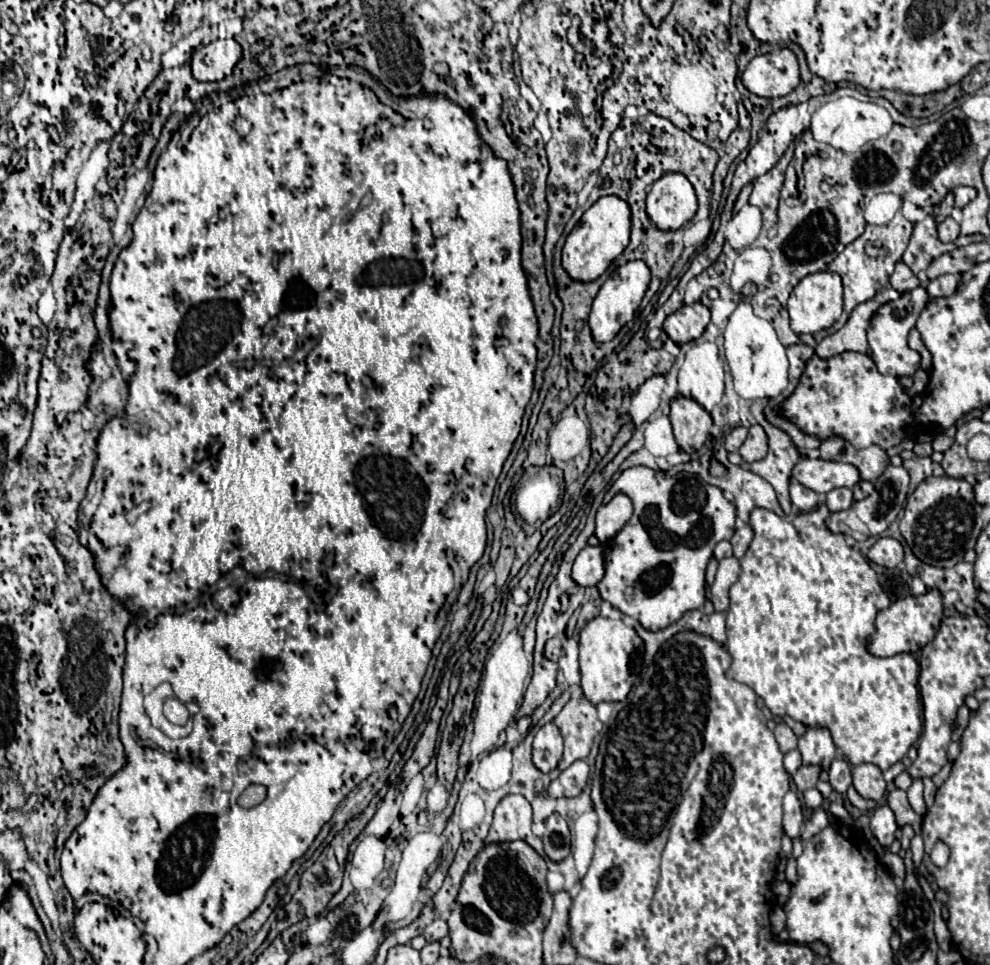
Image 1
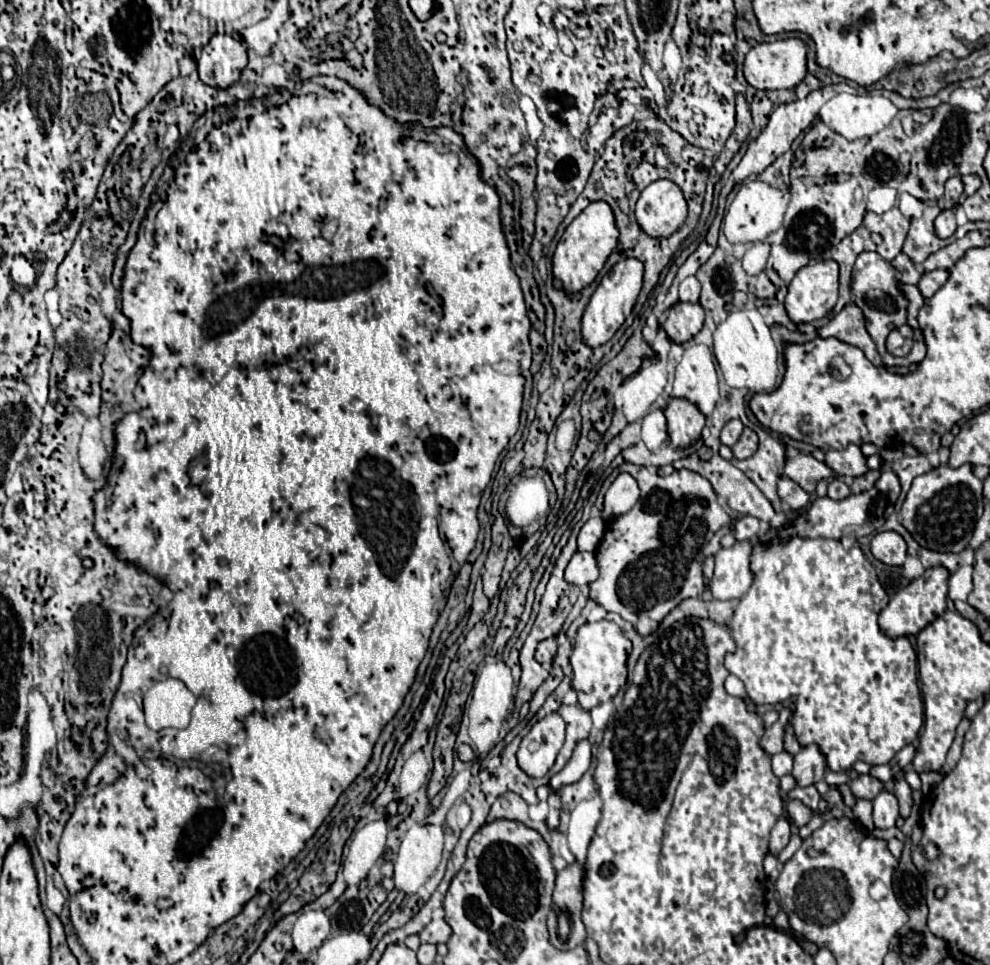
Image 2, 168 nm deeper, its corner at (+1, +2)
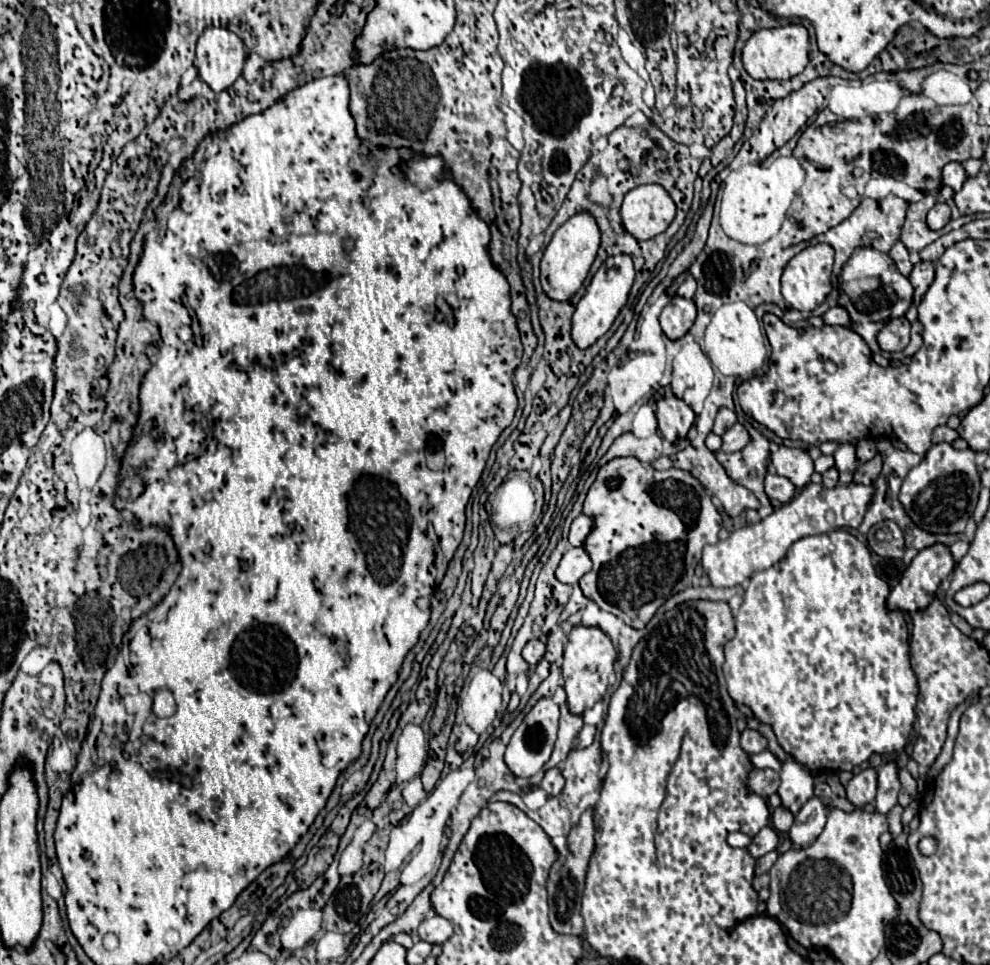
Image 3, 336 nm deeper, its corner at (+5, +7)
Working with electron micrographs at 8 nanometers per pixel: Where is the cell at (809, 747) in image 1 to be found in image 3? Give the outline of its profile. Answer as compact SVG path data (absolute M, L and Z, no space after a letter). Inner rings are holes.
M787 757L787 761L783 763L777 795L781 797L781 805L793 815L797 815L801 805L813 797L813 777L793 757Z

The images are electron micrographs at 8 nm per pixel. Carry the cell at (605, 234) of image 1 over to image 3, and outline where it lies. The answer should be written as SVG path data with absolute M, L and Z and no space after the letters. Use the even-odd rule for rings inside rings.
M577 213L565 221L553 235L551 243L541 257L541 287L553 301L571 299L583 285L591 263L595 261L597 249L601 243L601 233L595 219L589 213Z

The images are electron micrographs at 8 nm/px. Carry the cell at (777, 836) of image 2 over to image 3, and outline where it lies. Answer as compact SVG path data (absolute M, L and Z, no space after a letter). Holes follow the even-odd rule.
M763 827L763 829L751 839L751 843L747 845L747 851L749 851L755 859L759 859L759 857L763 857L765 853L773 851L773 849L777 847L777 841L779 841L779 837L777 837L775 829L773 829L773 827Z

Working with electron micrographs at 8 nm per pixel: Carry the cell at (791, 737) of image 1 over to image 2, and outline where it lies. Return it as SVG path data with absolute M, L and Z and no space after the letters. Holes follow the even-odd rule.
M781 710L779 720L771 728L767 728L761 738L761 748L765 752L769 752L769 754L783 752L783 734L785 734L787 722L789 722L789 714L787 714L787 710Z

